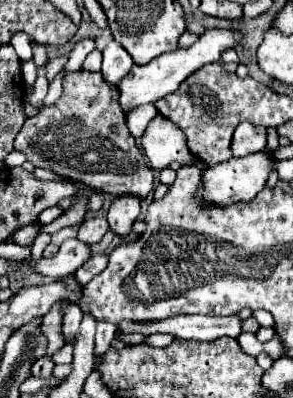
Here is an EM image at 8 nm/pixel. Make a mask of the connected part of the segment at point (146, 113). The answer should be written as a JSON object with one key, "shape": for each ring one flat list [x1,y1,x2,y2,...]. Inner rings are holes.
{"shape":[[145,104,137,110,133,110,127,118,127,126,129,126,129,132,135,136,135,138,141,138,145,134,145,128,147,124,155,118,155,104]]}

